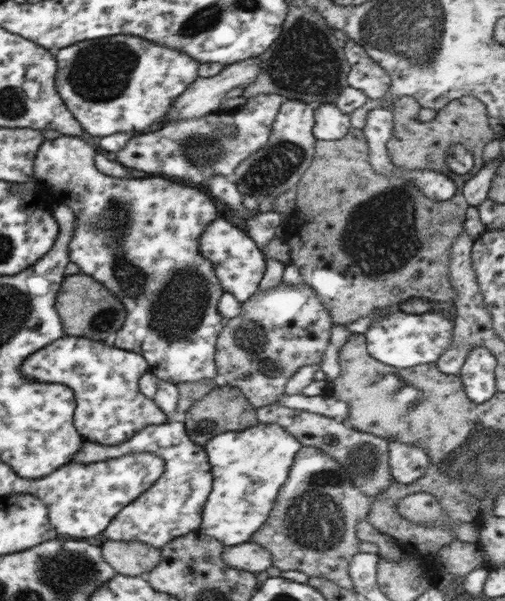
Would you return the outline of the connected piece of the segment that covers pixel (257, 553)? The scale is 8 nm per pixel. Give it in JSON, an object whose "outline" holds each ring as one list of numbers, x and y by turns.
{"outline":[[252,541,235,546,225,546,222,558,230,566,252,573,260,573,273,566,270,552,262,545]]}

